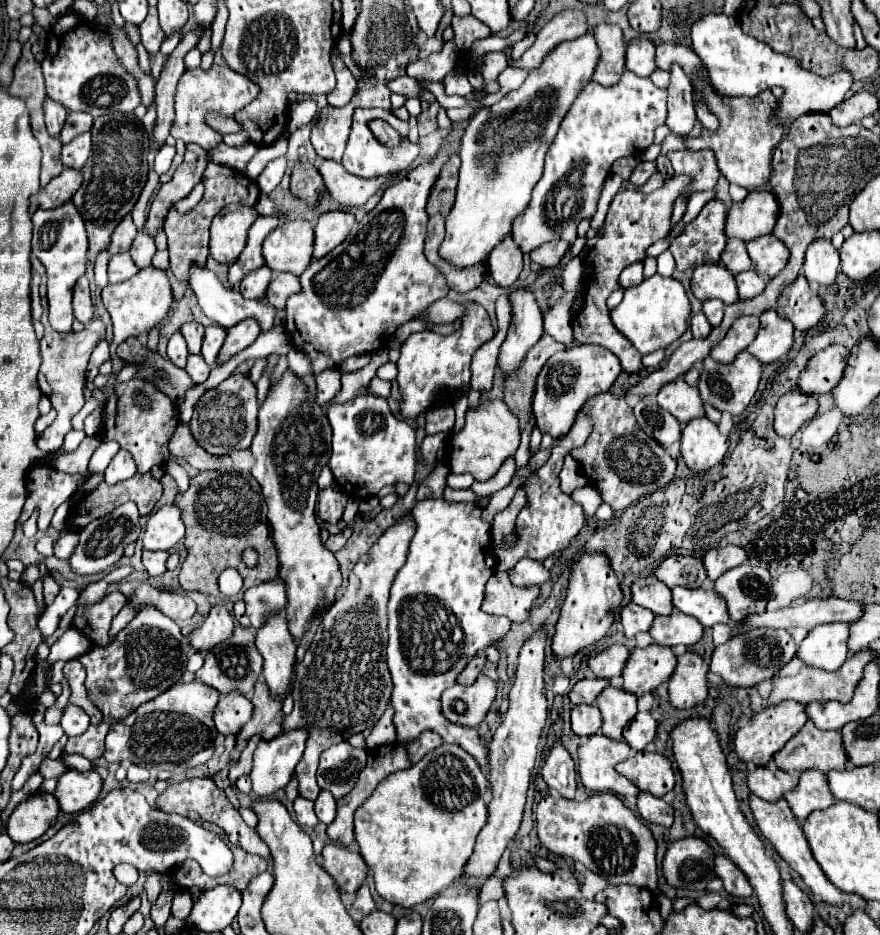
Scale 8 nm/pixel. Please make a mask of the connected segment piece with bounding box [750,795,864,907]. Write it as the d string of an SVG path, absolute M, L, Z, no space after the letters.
M750 795L750 809L752 809L752 815L754 815L754 821L760 829L760 833L776 847L776 851L780 853L780 857L804 879L804 883L812 889L812 893L816 897L820 897L822 901L826 903L834 903L834 905L840 905L840 903L850 903L852 907L864 907L864 899L858 897L858 895L850 895L850 893L842 893L840 889L836 889L834 885L830 885L830 881L826 879L826 875L822 873L820 865L814 861L812 857L812 851L810 851L810 845L806 843L806 837L802 833L802 827L800 823L796 821L794 813L790 811L788 803L782 799L782 801L762 801L760 797L756 795Z

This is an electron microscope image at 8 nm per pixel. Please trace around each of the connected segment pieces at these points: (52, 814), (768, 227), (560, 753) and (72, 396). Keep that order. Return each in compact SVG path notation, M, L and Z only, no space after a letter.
M38 791L18 803L8 819L6 833L14 843L30 843L44 835L50 825L54 825L56 815L58 799L52 793Z
M756 189L746 195L744 201L732 203L726 215L726 237L738 237L750 241L758 235L766 235L774 229L778 217L776 197L766 189Z
M558 739L552 745L552 749L544 761L542 777L550 789L556 789L566 799L574 799L576 765L574 765L570 753L564 749L564 745Z
M94 319L86 325L84 331L70 331L68 335L44 335L40 341L40 355L42 365L38 371L38 385L40 391L50 399L52 407L56 409L58 417L56 421L38 437L38 449L44 453L58 451L64 443L66 433L72 429L72 417L82 409L84 405L84 385L86 385L86 365L90 359L92 349L100 339L104 339L106 327L100 319Z

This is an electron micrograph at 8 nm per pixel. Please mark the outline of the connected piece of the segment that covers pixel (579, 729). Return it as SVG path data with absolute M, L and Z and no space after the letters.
M576 705L570 711L570 723L572 731L580 737L590 737L596 733L602 725L602 717L596 705Z

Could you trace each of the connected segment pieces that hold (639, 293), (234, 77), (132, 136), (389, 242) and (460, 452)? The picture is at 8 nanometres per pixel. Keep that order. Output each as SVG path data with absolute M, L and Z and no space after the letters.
M656 273L648 279L644 279L640 285L628 287L624 291L622 303L610 311L610 317L612 317L614 327L626 339L630 339L630 343L642 355L648 355L660 347L668 347L672 341L676 341L688 329L690 301L678 279L662 277Z
M212 65L210 71L190 69L182 75L182 79L178 81L178 87L176 87L176 97L174 97L176 119L170 129L170 135L174 139L182 139L184 143L198 143L202 149L210 151L212 147L222 143L222 135L218 131L210 129L210 125L206 123L206 113L222 113L226 117L234 117L234 113L238 113L248 103L252 103L258 93L260 93L258 83L232 71L226 65L224 67Z
M110 113L94 119L92 155L82 167L84 183L74 193L72 203L82 213L90 239L90 257L102 253L110 245L110 237L118 221L128 215L140 197L148 173L148 133L142 129L134 113Z
M442 149L428 163L414 167L400 181L388 185L380 203L372 211L368 211L366 217L358 223L356 233L350 233L326 257L312 261L308 269L300 275L302 289L286 303L286 331L292 337L294 345L312 359L314 373L320 373L328 367L338 367L340 361L352 355L372 353L380 349L388 343L398 325L422 315L430 303L446 297L446 277L438 273L436 265L430 265L430 261L426 261L422 245L426 239L426 223L430 219L426 213L430 189L434 187L434 181L438 179L438 173L448 159L450 149Z
M486 399L466 411L466 423L460 431L448 437L448 461L452 473L470 473L476 481L488 481L504 463L508 455L514 455L520 445L518 419L510 413L504 401Z

